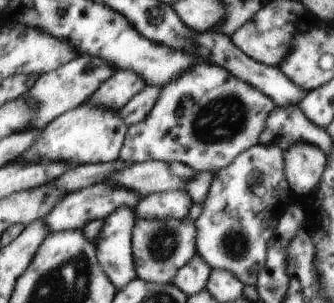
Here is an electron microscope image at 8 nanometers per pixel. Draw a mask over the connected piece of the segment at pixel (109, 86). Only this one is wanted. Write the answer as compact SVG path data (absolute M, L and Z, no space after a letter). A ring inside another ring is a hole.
M118 70L107 79L84 103L103 105L108 109L122 109L136 94L145 88L145 81L130 70Z

